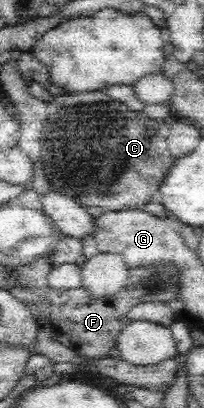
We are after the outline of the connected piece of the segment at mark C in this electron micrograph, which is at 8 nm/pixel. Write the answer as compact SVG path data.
M118 100L62 107L56 114L48 114L42 129L40 161L50 184L49 190L70 197L85 208L98 206L106 211L142 209L156 196L164 177L175 164L167 144L169 132L170 125L166 121L150 119L144 111L132 111Z

